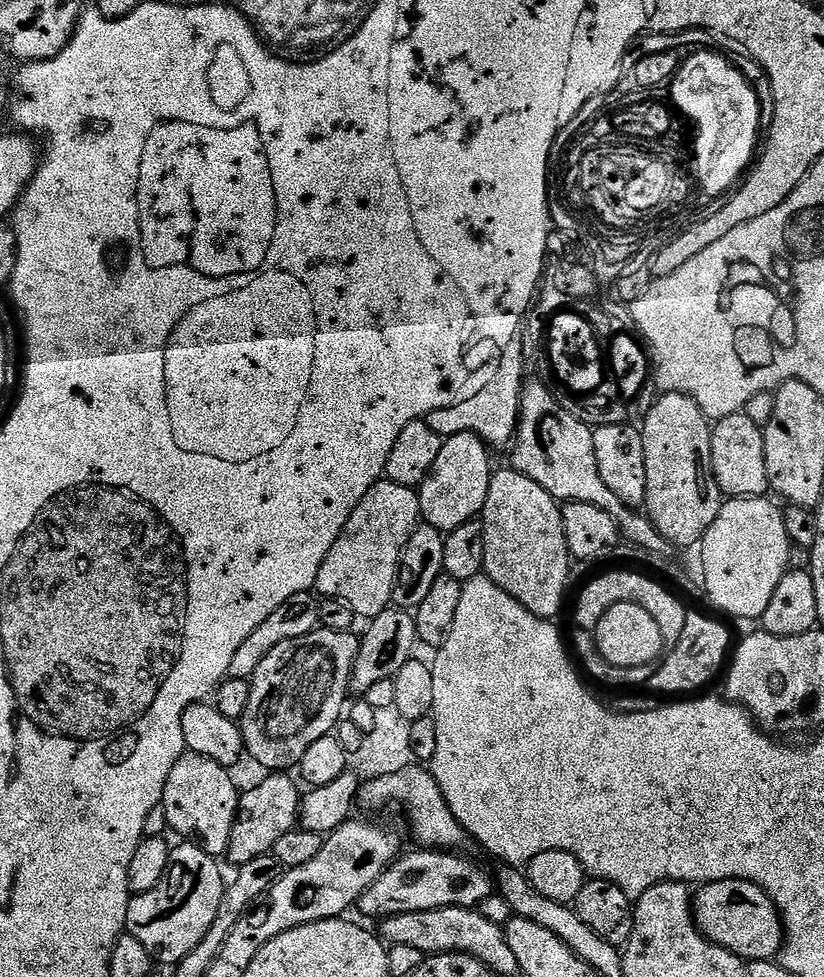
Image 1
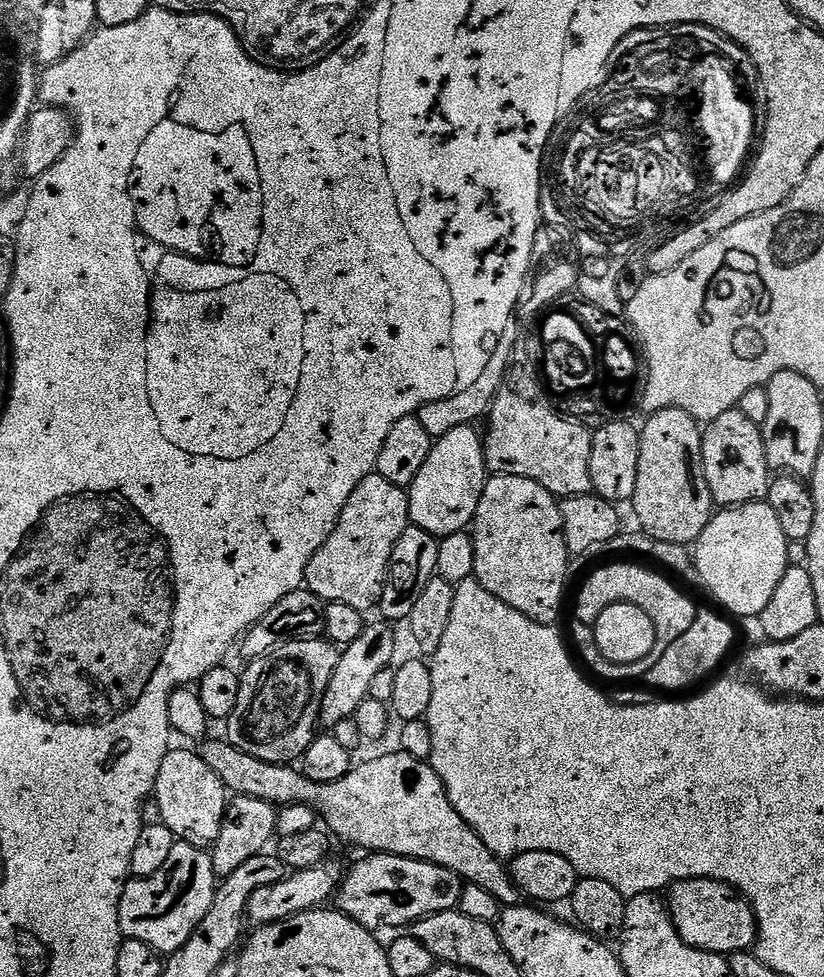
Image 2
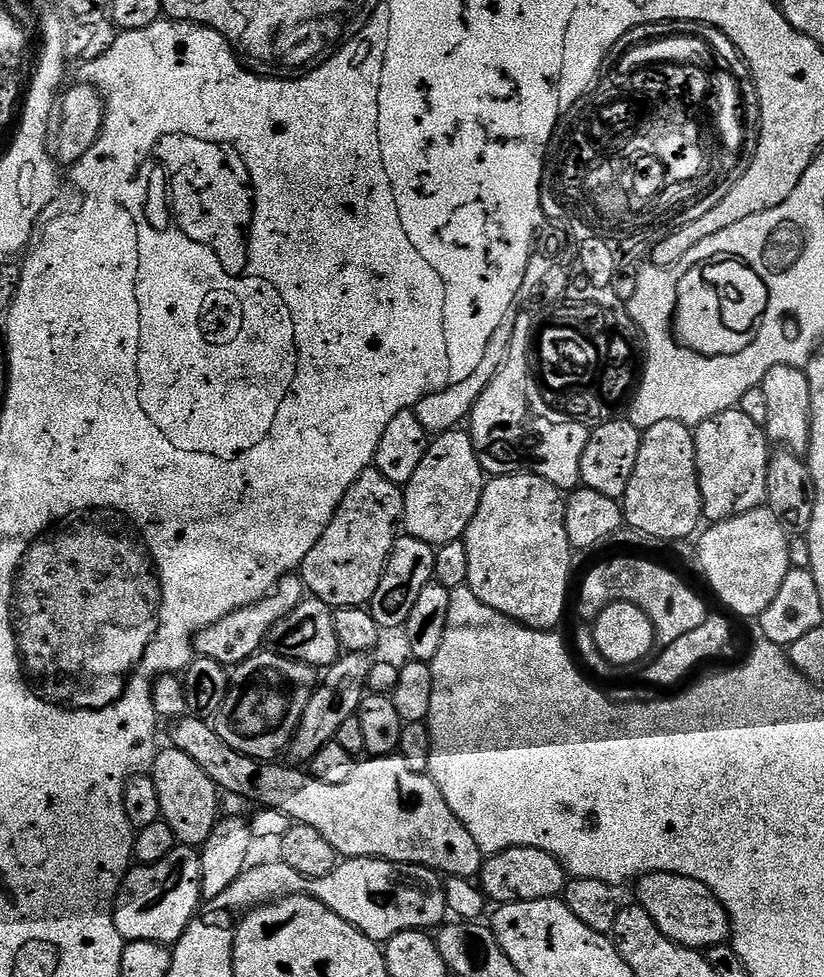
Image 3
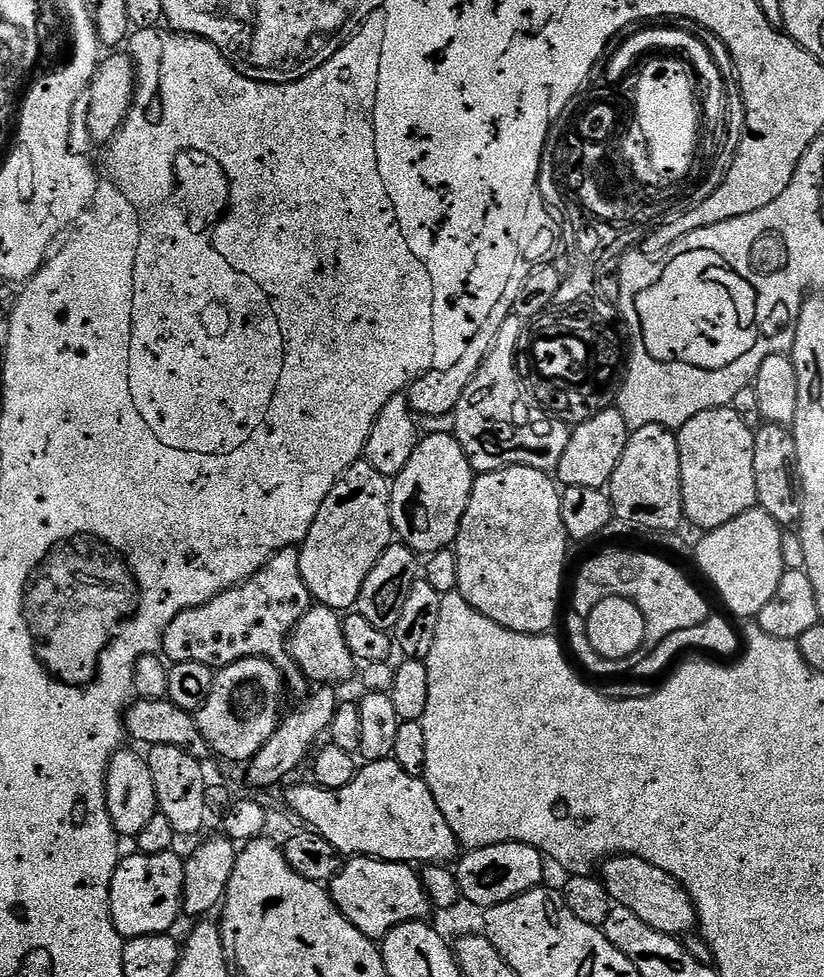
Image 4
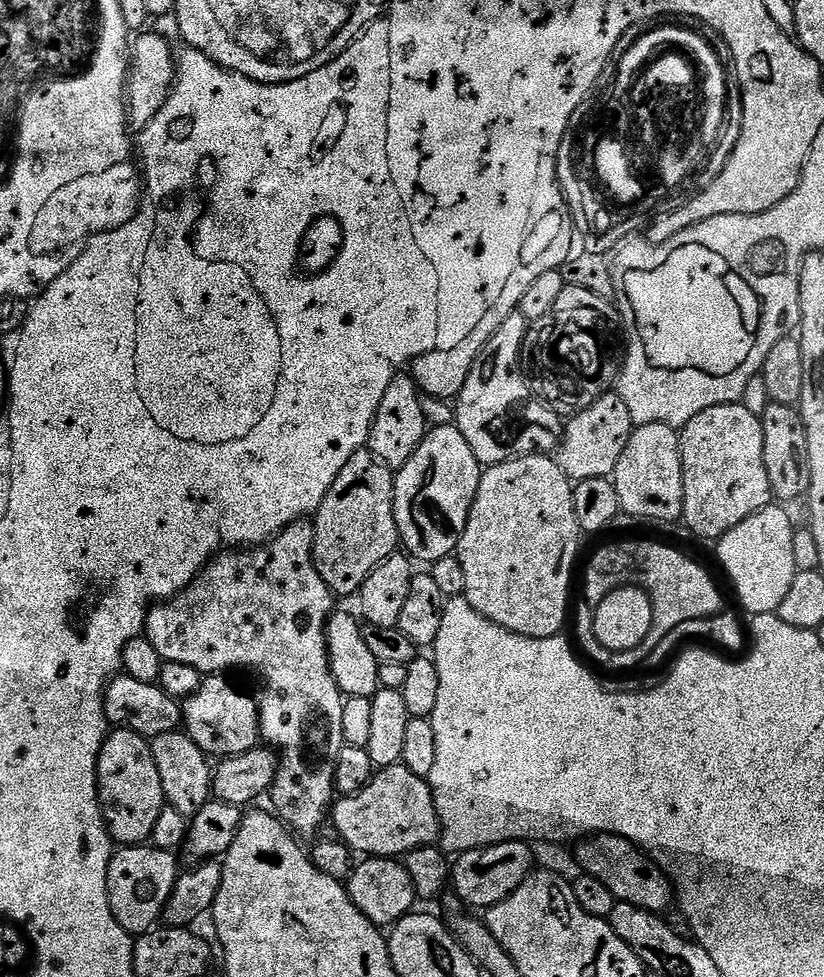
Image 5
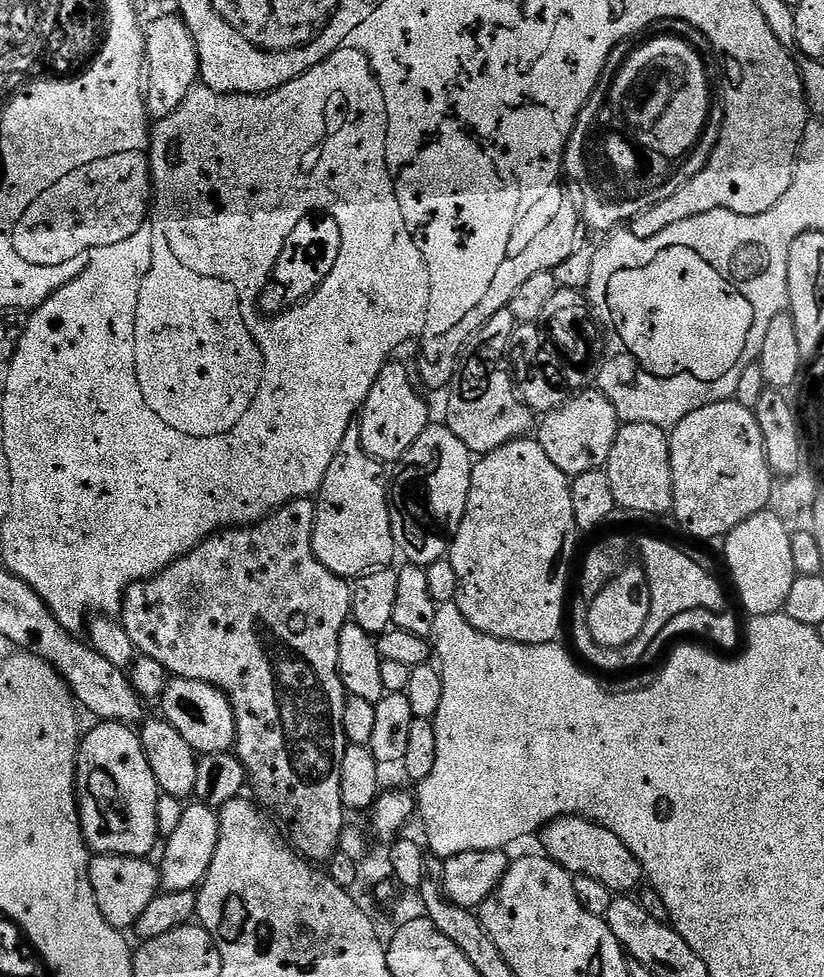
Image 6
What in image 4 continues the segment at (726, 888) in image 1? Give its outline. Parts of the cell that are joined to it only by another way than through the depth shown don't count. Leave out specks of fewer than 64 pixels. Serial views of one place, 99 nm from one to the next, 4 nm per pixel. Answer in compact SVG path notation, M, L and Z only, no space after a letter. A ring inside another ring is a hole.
M609 856L603 861L602 879L610 894L613 905L628 908L632 916L641 920L639 923L645 929L653 928L661 932L664 938L680 938L683 932L697 927L698 917L696 907L688 891L666 870L658 870L650 862L637 856Z

